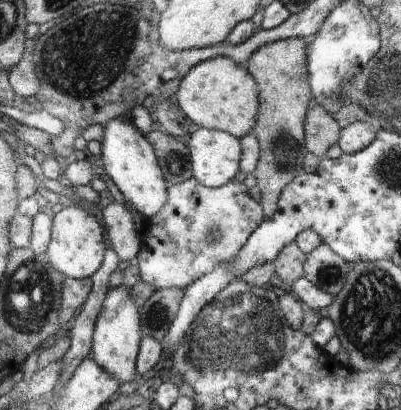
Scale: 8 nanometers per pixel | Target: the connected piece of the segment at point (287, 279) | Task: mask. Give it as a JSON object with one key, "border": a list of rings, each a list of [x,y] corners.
{"border":[[[291,242],[274,259],[274,272],[282,282],[282,286],[279,287],[285,292],[291,293],[290,284],[294,284],[296,280],[306,276],[306,258],[303,249],[296,242]]]}

